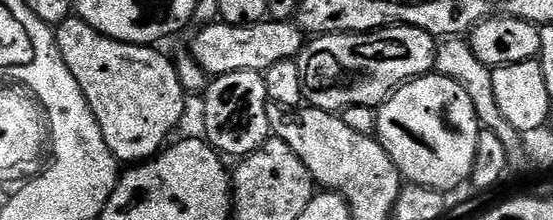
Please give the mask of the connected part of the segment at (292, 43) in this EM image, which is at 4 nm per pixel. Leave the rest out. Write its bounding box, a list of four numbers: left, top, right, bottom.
[191,21,303,78]

